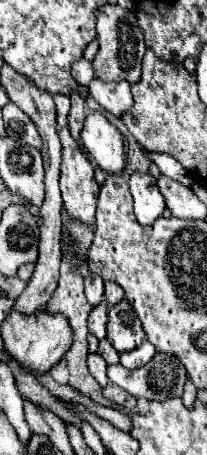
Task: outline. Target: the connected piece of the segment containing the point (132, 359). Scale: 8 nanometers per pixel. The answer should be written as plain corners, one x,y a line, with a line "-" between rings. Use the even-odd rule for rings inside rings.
145,339
141,347
137,347
135,351
129,351
129,353
123,353
123,355
121,355
121,365
127,367
127,369
143,367
149,359
153,359
155,353
157,353
157,349

